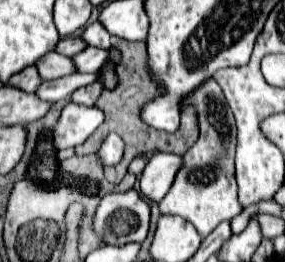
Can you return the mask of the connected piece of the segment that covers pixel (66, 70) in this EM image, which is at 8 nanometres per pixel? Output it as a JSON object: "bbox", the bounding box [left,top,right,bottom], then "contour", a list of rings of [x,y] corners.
{"bbox":[35,51,75,81],"contour":[[[55,51],[43,55],[43,59],[39,59],[39,63],[35,63],[35,67],[37,67],[37,71],[39,71],[43,81],[59,79],[59,77],[75,73],[73,61],[69,57],[63,57],[63,55],[55,53]]]}

